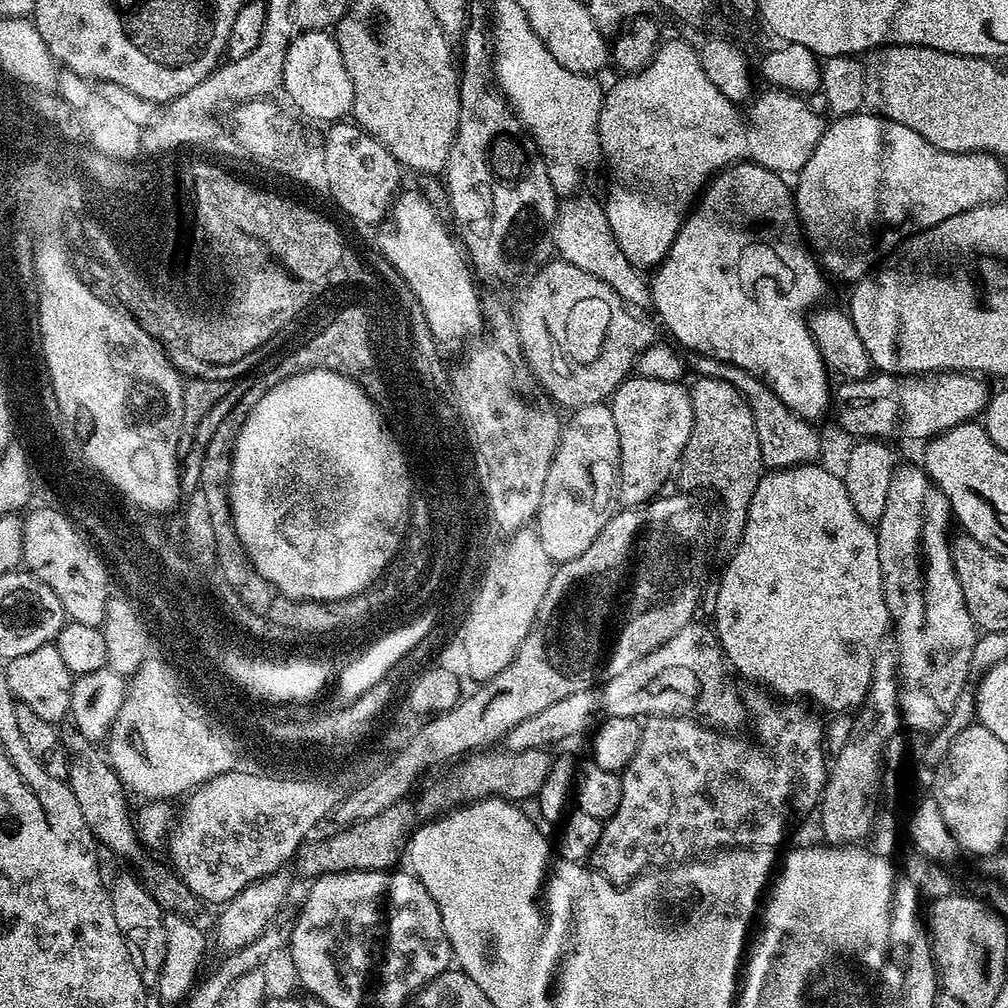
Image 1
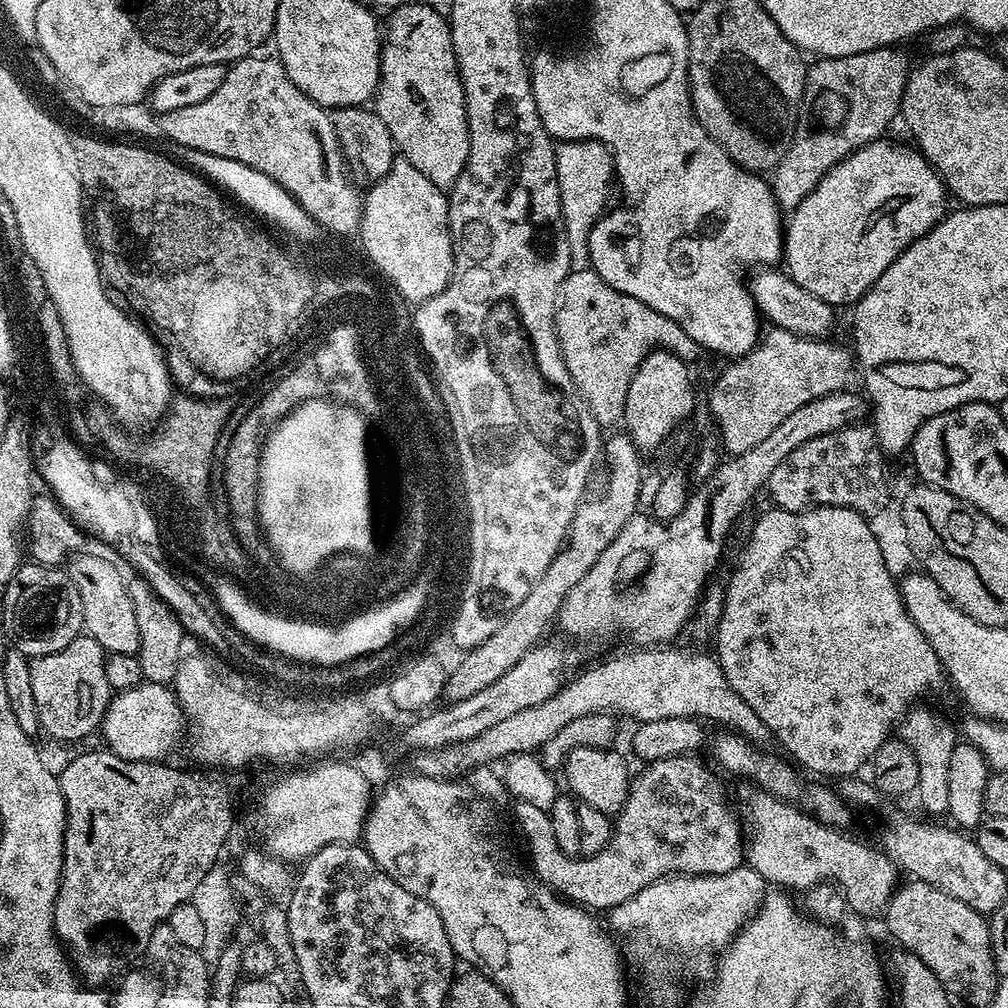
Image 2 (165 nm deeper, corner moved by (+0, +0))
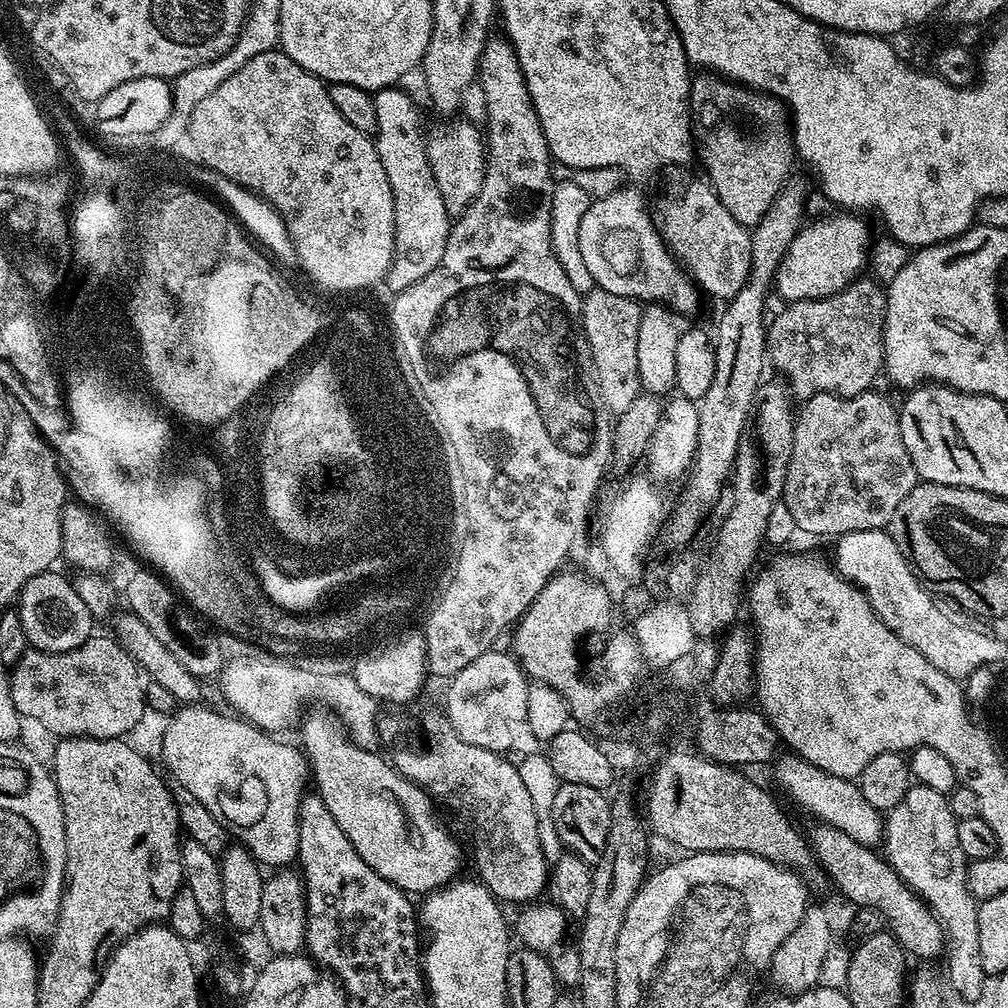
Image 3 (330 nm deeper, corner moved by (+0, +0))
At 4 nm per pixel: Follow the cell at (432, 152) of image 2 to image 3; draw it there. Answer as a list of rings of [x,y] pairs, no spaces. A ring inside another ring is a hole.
[[[453,119],[451,122],[440,122],[436,129],[427,133],[426,154],[434,182],[438,182],[438,194],[446,206],[449,217],[462,215],[470,204],[478,198],[484,181],[484,171],[488,168],[486,159],[486,140],[468,120]]]

